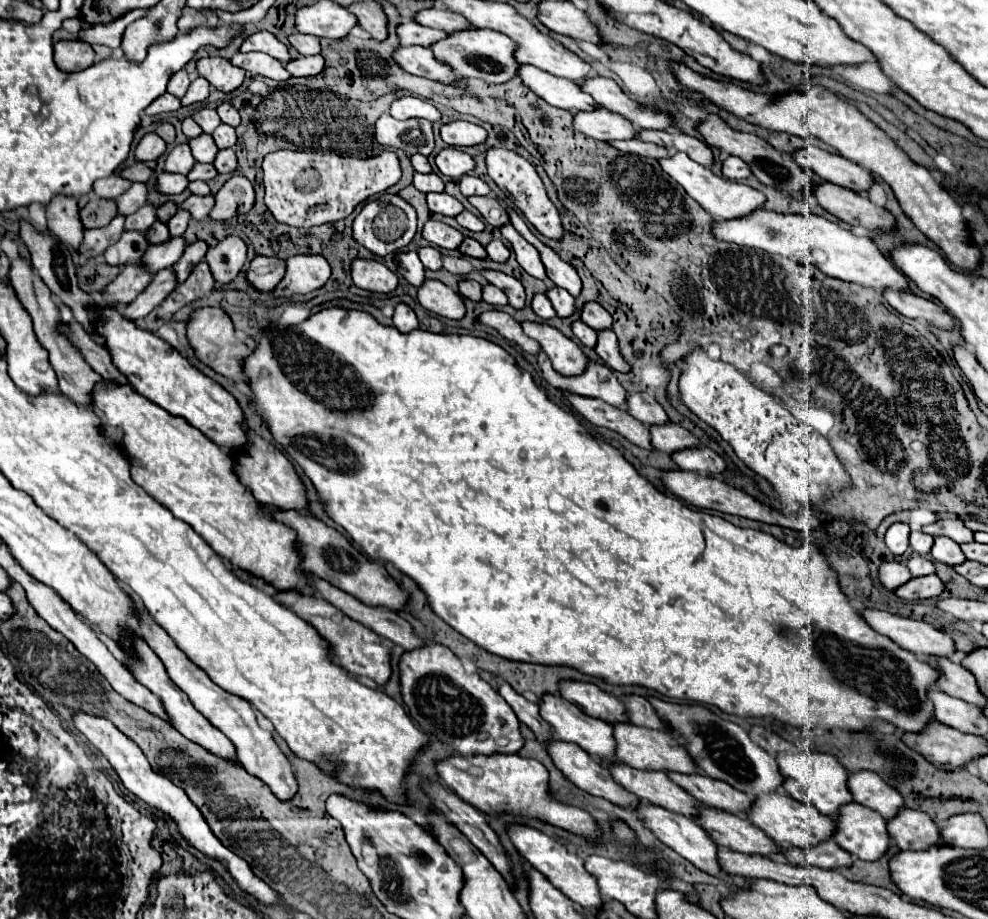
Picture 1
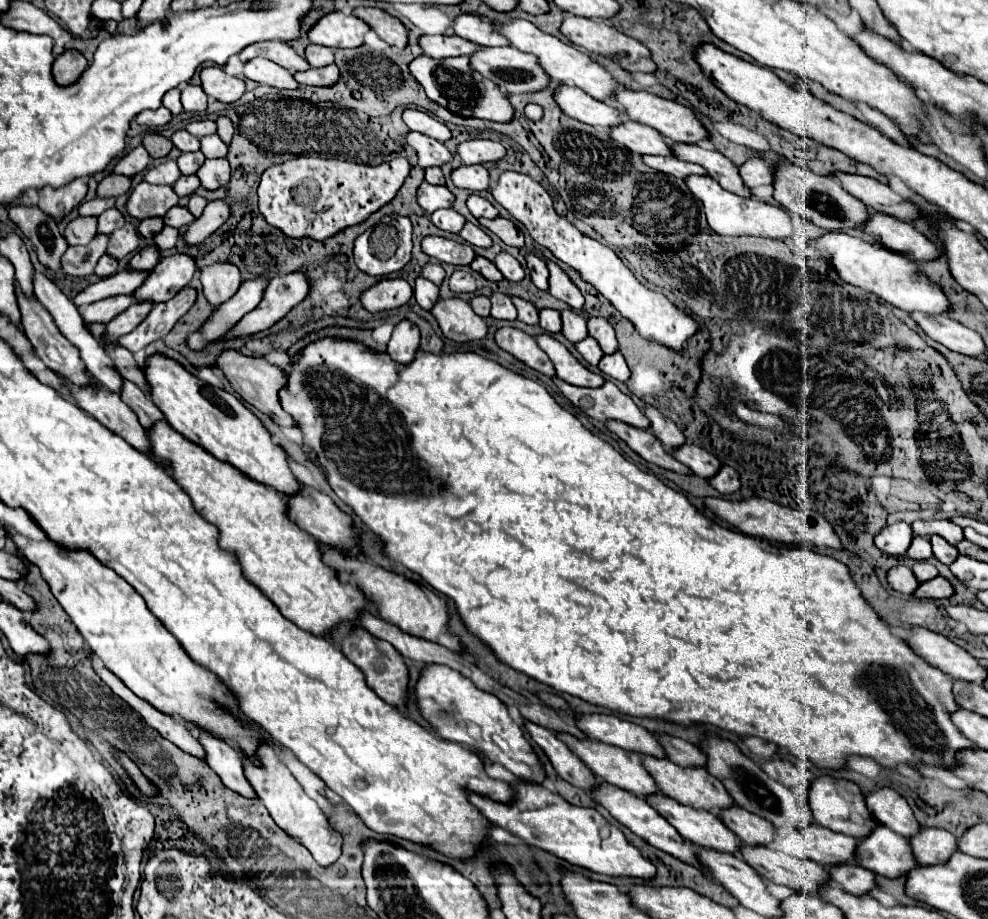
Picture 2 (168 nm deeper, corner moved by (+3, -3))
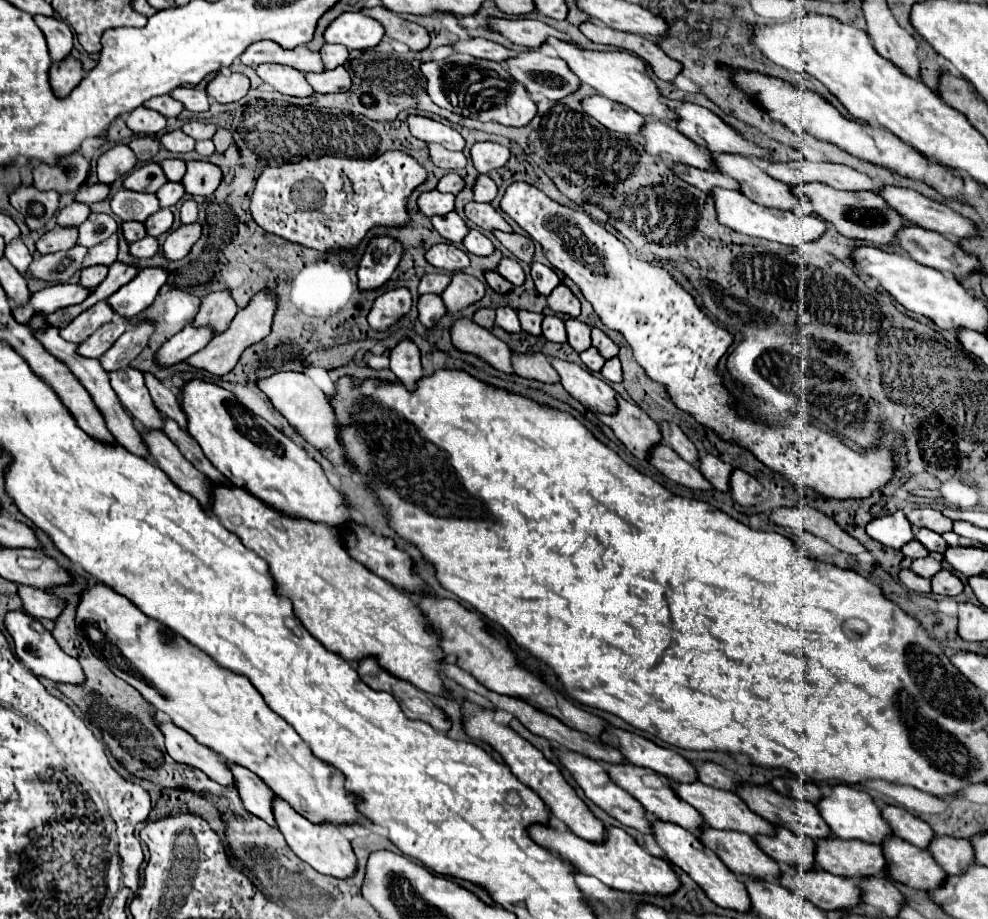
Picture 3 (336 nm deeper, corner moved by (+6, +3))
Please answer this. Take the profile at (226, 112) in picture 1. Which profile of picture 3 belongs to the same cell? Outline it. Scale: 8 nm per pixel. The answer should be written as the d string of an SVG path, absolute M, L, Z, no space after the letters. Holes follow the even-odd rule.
M220 128L220 130L214 134L212 142L214 142L214 146L216 146L216 152L222 154L222 152L226 152L228 146L232 144L232 134L230 134L228 130L222 130L222 128Z

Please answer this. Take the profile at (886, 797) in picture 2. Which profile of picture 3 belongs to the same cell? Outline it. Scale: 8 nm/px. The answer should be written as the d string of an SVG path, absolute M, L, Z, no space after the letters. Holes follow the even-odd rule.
M886 806L882 810L882 816L888 820L888 824L892 826L892 832L894 836L922 848L922 850L928 850L932 838L936 836L934 830L924 824L920 818L912 816L908 810L904 808L898 808L898 806Z

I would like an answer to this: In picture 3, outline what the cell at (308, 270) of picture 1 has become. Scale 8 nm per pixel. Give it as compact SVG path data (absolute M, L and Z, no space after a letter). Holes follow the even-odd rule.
M268 292L256 294L256 296L252 298L252 302L250 302L244 310L238 310L238 314L234 316L230 328L228 328L224 334L212 338L200 352L192 354L186 362L188 362L190 366L194 366L194 368L198 368L198 370L206 370L206 372L210 372L210 374L214 374L214 376L224 376L224 374L228 374L228 372L236 366L236 362L240 360L240 356L242 356L242 352L244 352L246 348L250 348L252 344L264 340L264 338L270 334L270 326L272 326L272 316L274 316L274 312L276 312L276 298L274 298L272 294L268 294Z

